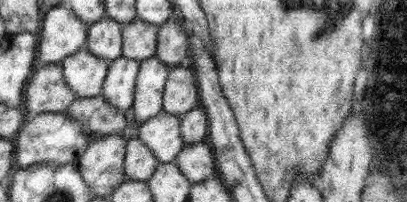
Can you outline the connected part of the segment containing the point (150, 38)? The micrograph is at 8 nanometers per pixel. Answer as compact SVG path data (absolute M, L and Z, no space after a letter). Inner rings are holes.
M137 17L122 25L122 56L127 59L135 59L138 62L154 57L158 42L157 30L155 25L149 25Z

